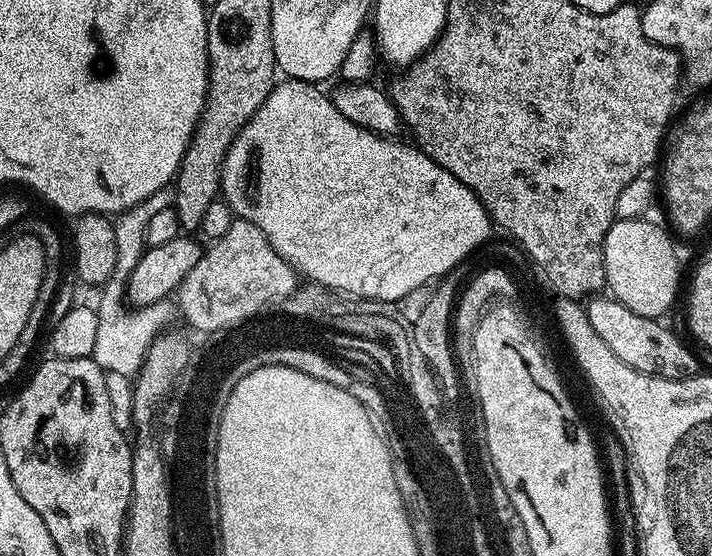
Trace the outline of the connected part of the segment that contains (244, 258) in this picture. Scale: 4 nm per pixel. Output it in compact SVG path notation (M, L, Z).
M233 219L230 230L201 255L198 266L180 283L178 312L200 332L220 332L243 325L252 309L275 297L289 296L298 287L298 273L270 246L266 234L246 220Z

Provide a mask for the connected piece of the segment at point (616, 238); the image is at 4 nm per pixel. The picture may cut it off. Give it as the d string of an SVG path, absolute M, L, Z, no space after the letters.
M613 219L610 230L604 235L604 278L607 291L620 303L626 305L631 312L639 316L663 317L663 312L670 311L672 303L676 300L676 291L680 288L682 266L674 258L673 237L670 238L667 234L665 229L650 226L642 219Z

